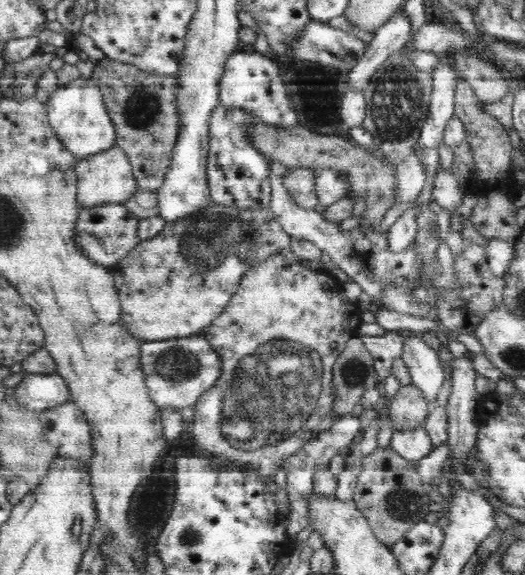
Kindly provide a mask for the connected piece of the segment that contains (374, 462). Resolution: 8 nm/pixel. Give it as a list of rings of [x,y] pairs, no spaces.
[[[378,446],[368,454],[363,461],[362,469],[355,485],[353,502],[367,519],[376,538],[386,546],[393,547],[393,543],[398,541],[414,523],[425,519],[435,497],[424,491],[416,465],[402,458],[390,446],[386,448]]]

